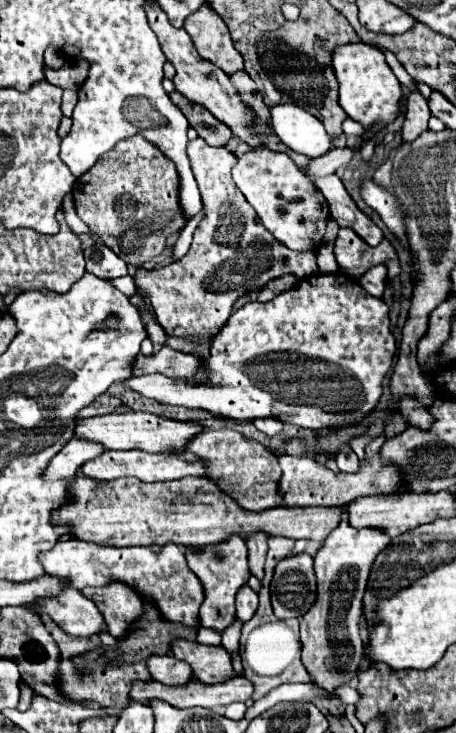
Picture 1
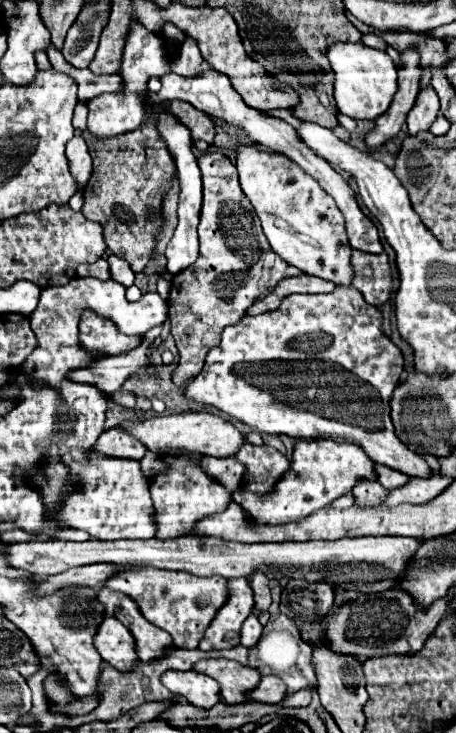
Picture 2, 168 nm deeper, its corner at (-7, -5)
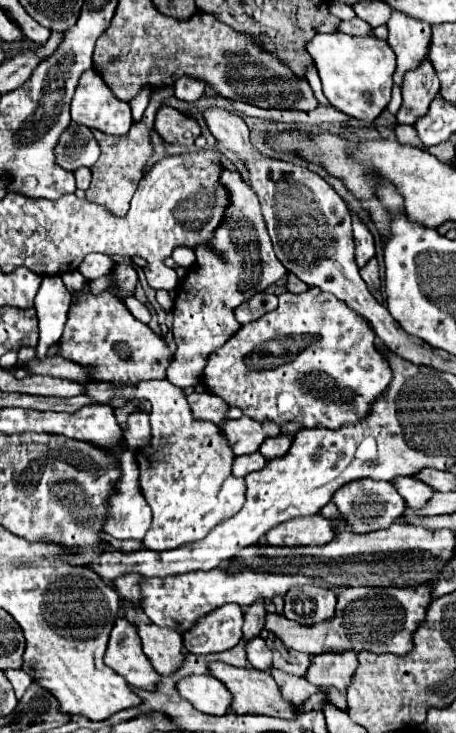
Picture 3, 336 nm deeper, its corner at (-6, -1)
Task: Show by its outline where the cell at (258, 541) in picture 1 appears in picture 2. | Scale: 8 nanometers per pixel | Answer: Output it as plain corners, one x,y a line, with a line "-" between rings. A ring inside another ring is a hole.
254,573
252,577
252,591
254,591
254,601
256,601
256,609
268,609
272,599
270,599
270,587
268,587
270,579
266,577
266,573

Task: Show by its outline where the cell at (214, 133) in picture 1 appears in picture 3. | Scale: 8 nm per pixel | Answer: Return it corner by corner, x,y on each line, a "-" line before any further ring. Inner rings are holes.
161,107
155,117
155,131
161,135
165,143
179,143
179,145
193,145
199,137
201,129
195,119
179,113
171,107

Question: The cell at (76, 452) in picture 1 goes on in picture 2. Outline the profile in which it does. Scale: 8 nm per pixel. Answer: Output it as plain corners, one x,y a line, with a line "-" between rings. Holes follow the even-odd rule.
116,427
104,431
98,437
94,453
102,453
104,457
116,457
116,459
140,459
146,453
146,447
138,439
128,435
124,429

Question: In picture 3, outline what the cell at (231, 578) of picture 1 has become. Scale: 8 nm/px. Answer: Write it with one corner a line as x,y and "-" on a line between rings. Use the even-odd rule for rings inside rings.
223,605
213,613
201,617
189,633
183,633
185,649
195,655
219,653
235,647
241,637
243,611
237,605

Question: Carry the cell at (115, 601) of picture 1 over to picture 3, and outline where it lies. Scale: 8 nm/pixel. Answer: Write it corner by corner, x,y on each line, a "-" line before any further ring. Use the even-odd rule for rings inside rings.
121,601
121,605
125,607
125,617
137,623
143,653
149,657
151,665
159,675
173,675
185,661
183,637
175,629
161,629
153,625
139,607
125,601

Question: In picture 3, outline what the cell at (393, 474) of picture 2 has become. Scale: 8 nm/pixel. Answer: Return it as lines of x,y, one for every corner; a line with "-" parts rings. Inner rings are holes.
399,477
393,481
393,485
397,485
397,491
403,495
407,505
415,511
423,509
435,493
433,489
429,489
429,485
425,485
419,479
413,479
413,477

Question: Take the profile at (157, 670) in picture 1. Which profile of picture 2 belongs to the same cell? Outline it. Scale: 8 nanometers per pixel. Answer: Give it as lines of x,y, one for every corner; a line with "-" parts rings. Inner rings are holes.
170,669
160,677
160,681
166,689
170,689
174,695
184,697
192,705
210,709
220,701
218,683
204,673
196,673
194,669
190,669
190,671
172,671

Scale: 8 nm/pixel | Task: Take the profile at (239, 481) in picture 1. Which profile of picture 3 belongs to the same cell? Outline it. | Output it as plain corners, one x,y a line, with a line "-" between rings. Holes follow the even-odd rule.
277,435
273,439
265,439
259,451
267,457
267,461
271,461
275,457
283,457
289,451
291,441
293,441
291,435

